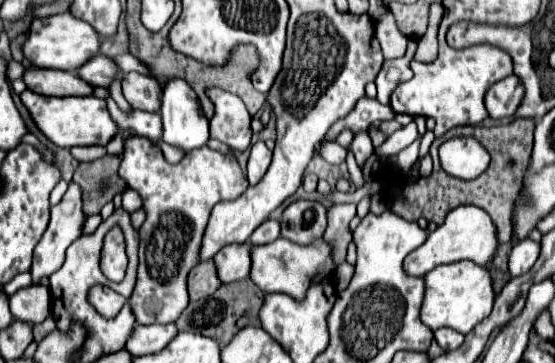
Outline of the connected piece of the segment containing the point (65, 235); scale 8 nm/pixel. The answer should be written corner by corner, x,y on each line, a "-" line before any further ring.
70,182
64,198
52,206
52,218
50,218
50,224
42,236
42,240
38,242
38,246
34,248
34,262
32,262
32,280
34,284
38,284
38,280
42,276
50,276
52,272
56,272
62,264
64,264
64,254
66,254
66,248
82,234
84,230
84,222
86,222
86,214
82,212
82,190
78,188
78,184

